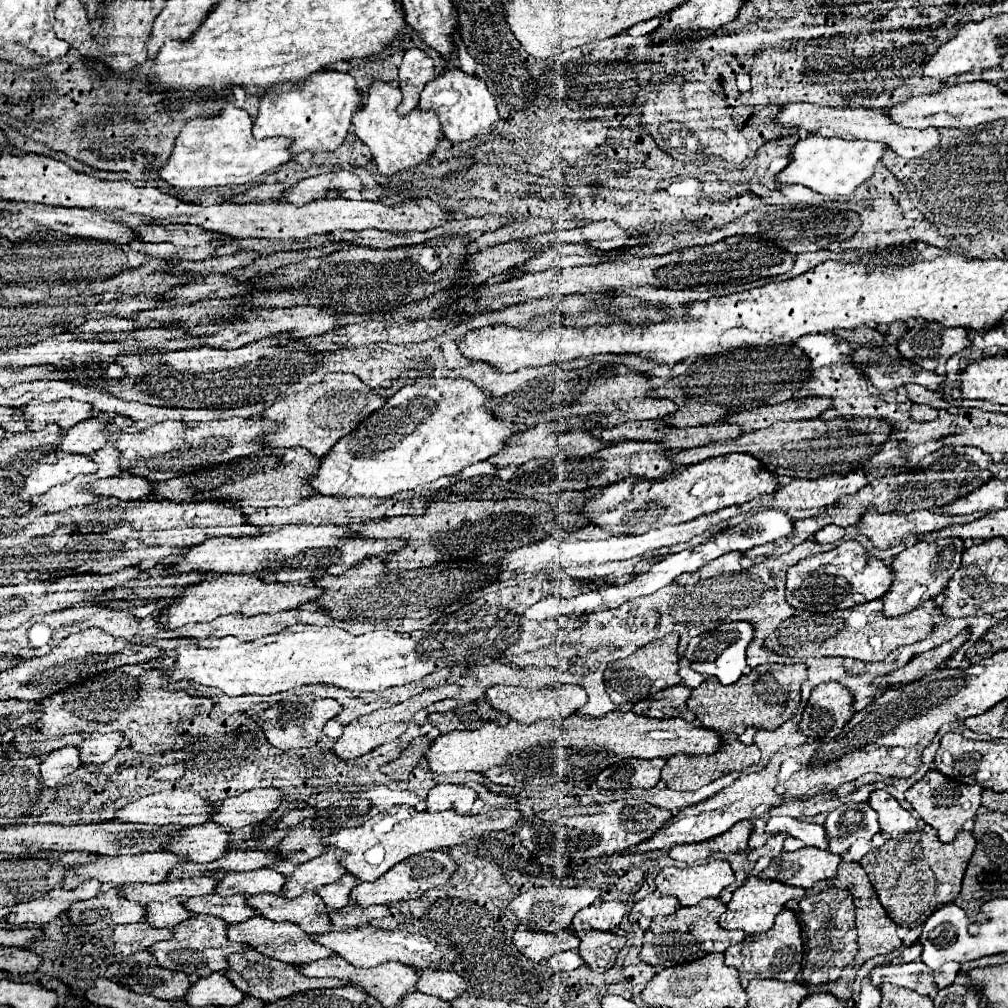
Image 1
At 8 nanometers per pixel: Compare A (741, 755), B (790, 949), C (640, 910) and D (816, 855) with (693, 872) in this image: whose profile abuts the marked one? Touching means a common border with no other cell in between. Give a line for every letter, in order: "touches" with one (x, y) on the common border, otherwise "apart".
A: apart
B: apart
C: touches (670, 895)
D: apart

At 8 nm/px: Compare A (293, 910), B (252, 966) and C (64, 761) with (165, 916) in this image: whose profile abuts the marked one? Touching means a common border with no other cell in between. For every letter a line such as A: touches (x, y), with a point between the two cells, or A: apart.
A: apart
B: apart
C: apart

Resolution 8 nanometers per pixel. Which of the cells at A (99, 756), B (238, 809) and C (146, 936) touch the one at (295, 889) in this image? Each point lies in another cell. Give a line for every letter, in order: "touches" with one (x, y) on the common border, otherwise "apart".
A: apart
B: apart
C: apart

